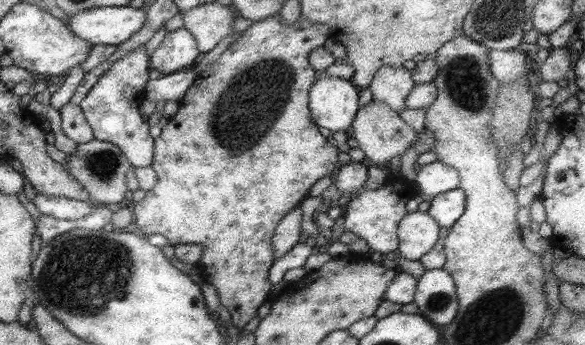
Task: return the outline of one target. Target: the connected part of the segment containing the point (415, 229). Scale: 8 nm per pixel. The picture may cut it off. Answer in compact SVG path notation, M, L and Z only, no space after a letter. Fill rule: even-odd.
M427 212L404 214L397 226L397 250L400 256L409 261L418 261L432 246L436 246L440 227Z

